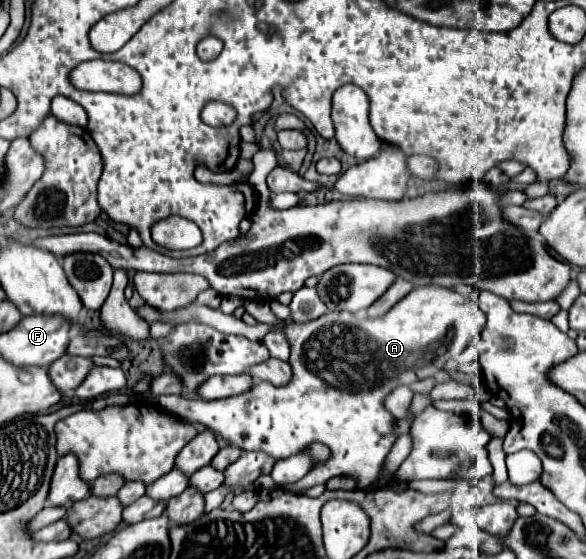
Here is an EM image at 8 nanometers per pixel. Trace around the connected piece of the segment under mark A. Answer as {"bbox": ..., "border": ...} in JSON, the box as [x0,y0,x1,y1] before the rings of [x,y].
{"bbox":[149,286,485,490],"border":[[[421,286],[413,288],[381,318],[357,318],[349,312],[327,312],[307,324],[291,322],[285,328],[285,334],[291,342],[293,378],[287,386],[277,387],[277,394],[275,386],[255,382],[253,390],[233,398],[199,400],[193,396],[161,396],[149,400],[155,406],[161,406],[161,410],[169,410],[169,414],[177,414],[179,418],[217,430],[225,440],[245,452],[265,452],[275,460],[293,456],[311,442],[323,442],[331,448],[331,460],[309,472],[309,488],[325,484],[335,476],[351,476],[355,478],[357,488],[363,490],[381,476],[383,460],[395,442],[395,420],[385,410],[383,398],[397,386],[409,386],[417,380],[435,376],[443,370],[447,360],[455,358],[469,346],[483,326],[485,314],[477,306],[477,300],[465,298],[459,292],[441,286]]]}

